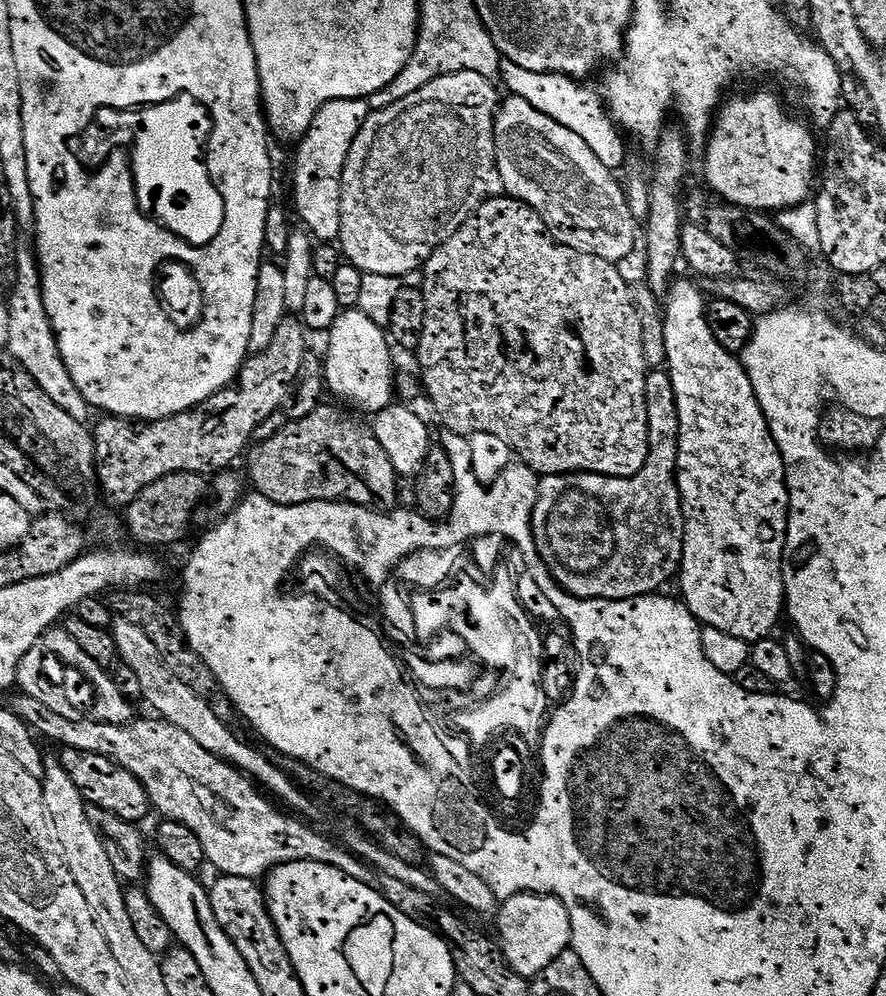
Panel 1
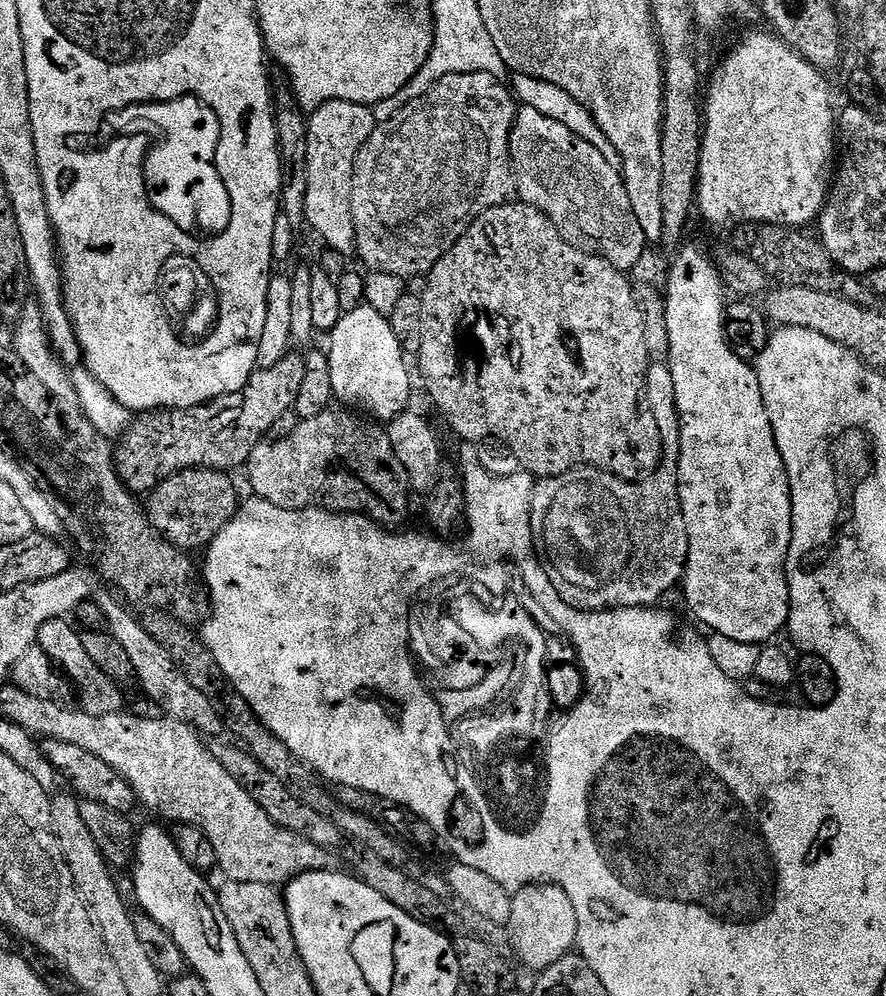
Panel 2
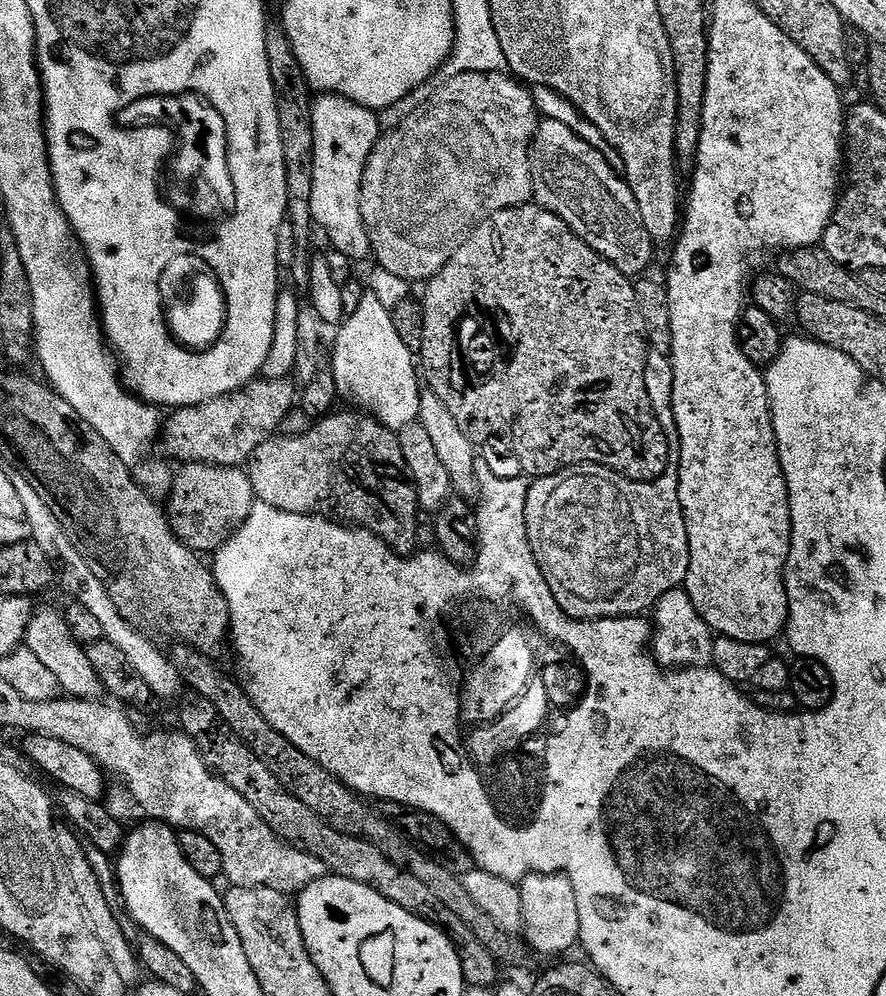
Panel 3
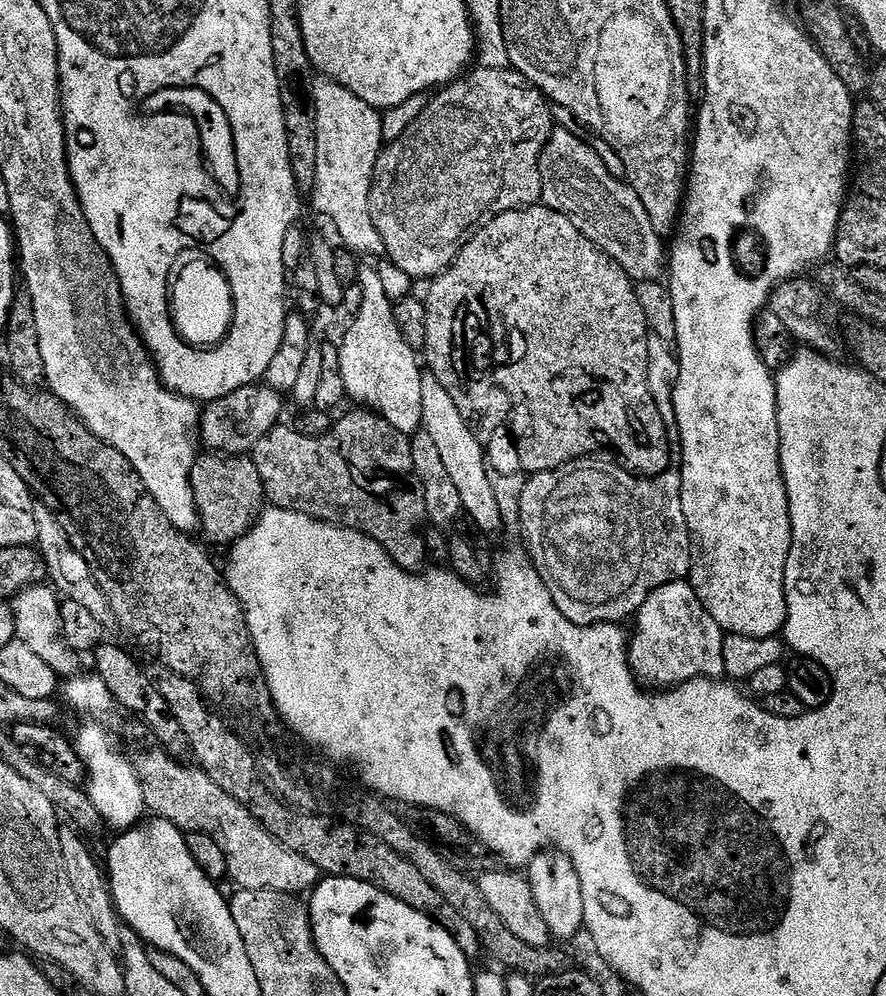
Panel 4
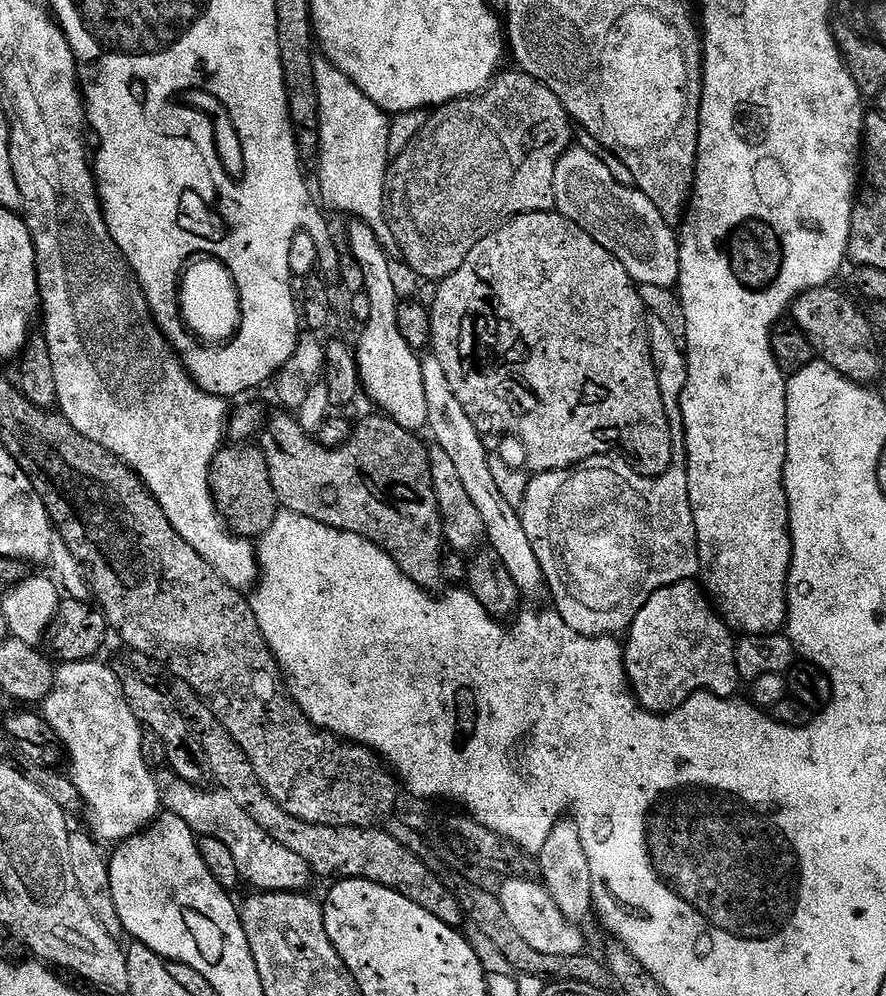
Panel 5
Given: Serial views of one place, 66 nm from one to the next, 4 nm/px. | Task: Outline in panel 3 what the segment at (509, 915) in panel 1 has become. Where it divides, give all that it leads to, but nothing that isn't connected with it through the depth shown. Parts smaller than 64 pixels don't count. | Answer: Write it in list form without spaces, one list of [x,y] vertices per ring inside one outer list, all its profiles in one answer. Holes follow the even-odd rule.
[[[530,872],[519,881],[518,887],[524,919],[522,936],[527,947],[544,956],[556,956],[577,947],[580,939],[578,898],[574,898],[574,886],[570,886],[567,876],[559,872]]]

